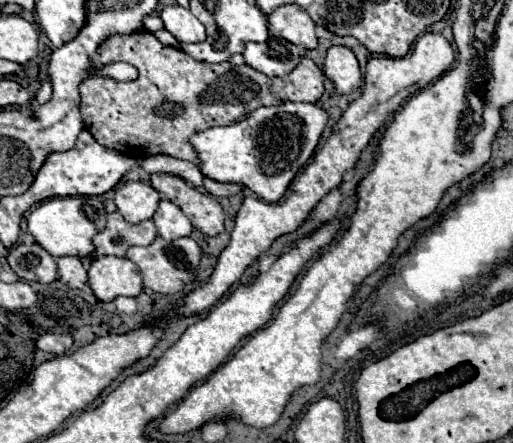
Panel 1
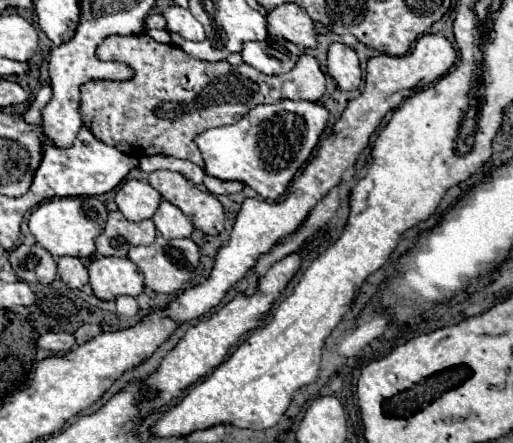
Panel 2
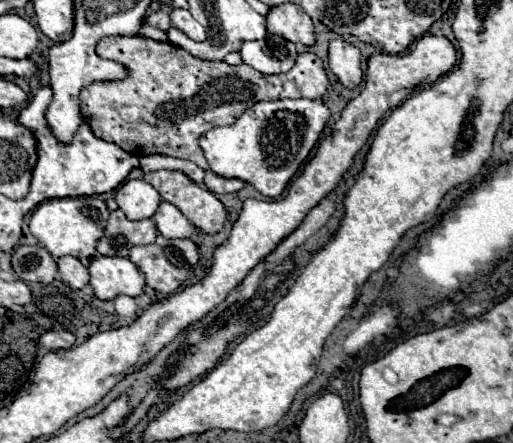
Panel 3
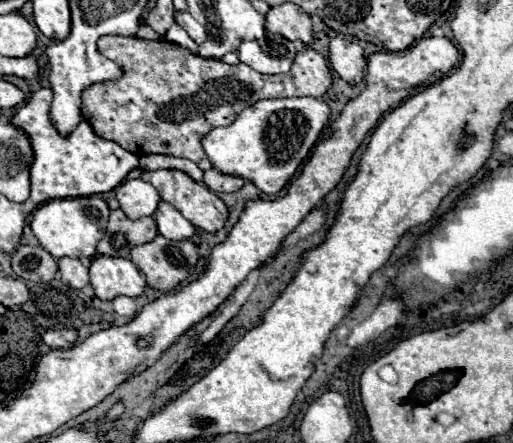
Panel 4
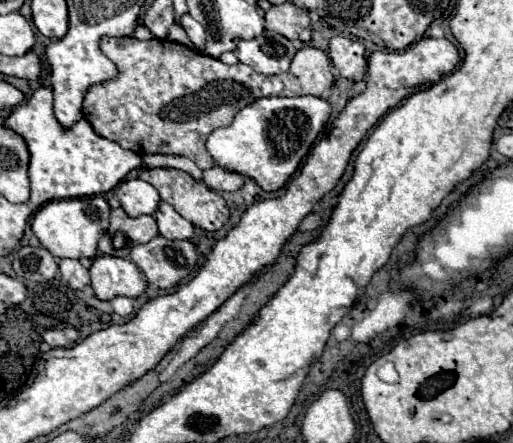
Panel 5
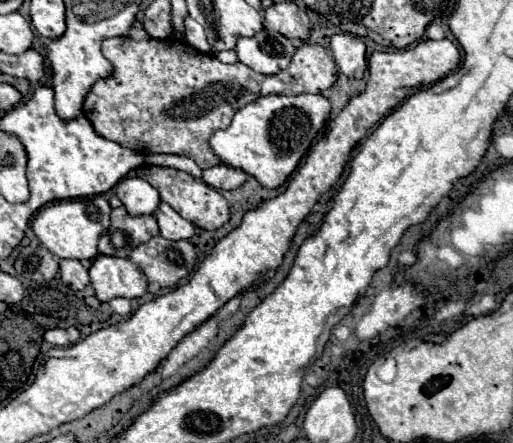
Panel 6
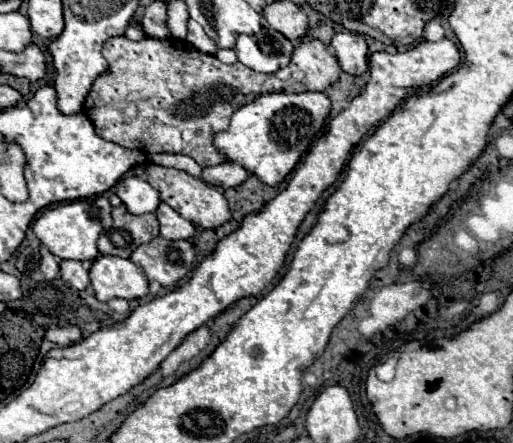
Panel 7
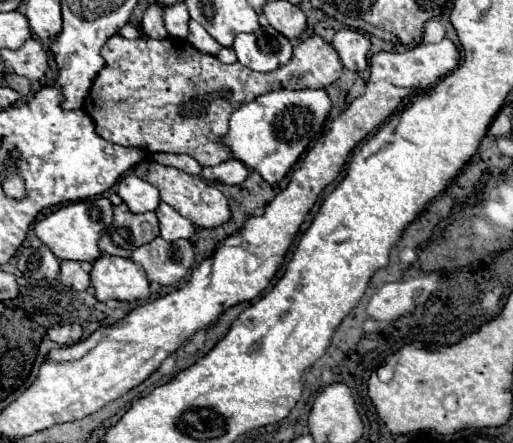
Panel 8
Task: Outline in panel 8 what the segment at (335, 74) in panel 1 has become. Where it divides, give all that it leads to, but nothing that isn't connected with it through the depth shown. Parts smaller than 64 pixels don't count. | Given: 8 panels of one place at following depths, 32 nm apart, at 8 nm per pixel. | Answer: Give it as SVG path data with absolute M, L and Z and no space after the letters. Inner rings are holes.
M342 28L334 34L332 46L338 50L342 64L348 70L362 72L368 66L368 54L370 54L370 38L354 28Z

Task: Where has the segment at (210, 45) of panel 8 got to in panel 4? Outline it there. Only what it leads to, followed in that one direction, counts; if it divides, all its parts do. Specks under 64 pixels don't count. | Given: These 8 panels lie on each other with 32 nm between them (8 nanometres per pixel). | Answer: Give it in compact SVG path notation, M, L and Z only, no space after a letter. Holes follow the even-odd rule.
M178 12L176 14L176 22L188 32L188 36L196 42L196 44L202 44L206 40L206 30L202 24L198 24L188 12Z

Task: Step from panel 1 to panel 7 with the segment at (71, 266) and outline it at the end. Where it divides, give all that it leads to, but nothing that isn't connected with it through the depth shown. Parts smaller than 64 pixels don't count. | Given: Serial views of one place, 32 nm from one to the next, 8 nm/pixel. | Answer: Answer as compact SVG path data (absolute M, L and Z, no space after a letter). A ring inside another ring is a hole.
M62 260L60 262L60 278L66 286L70 286L74 290L86 290L86 286L90 284L90 276L78 260Z

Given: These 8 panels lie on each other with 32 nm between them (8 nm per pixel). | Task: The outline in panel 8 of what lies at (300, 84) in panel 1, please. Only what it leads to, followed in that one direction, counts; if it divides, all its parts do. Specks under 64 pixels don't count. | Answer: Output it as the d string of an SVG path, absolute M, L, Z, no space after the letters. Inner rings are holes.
M116 34L108 38L108 42L102 46L100 56L106 60L106 66L98 72L84 102L84 110L92 116L96 132L104 140L120 146L136 146L148 152L190 154L202 166L216 166L232 158L228 146L222 146L220 140L226 136L230 114L242 104L248 104L256 96L270 92L272 88L284 88L284 84L292 84L292 80L300 80L304 88L326 88L342 74L342 60L336 48L322 40L318 34L310 34L300 44L296 44L290 62L272 72L254 72L240 62L222 64L216 56L202 54L190 42L180 38L154 40L140 36L136 40L126 40Z

